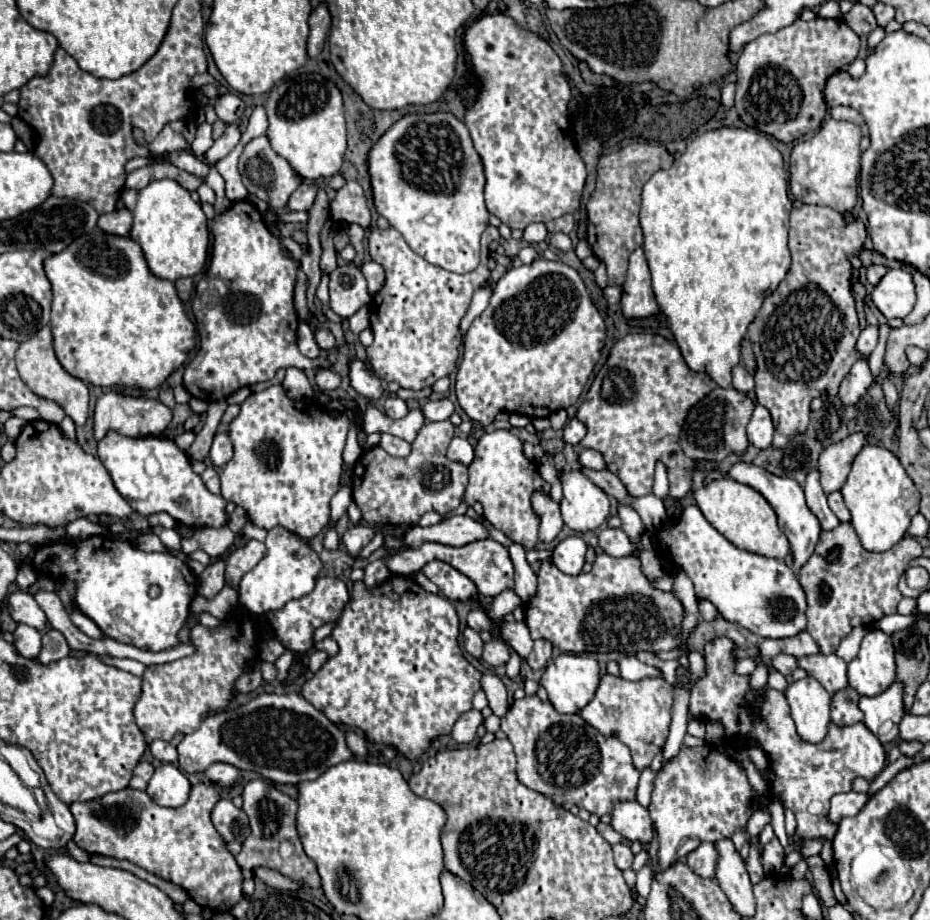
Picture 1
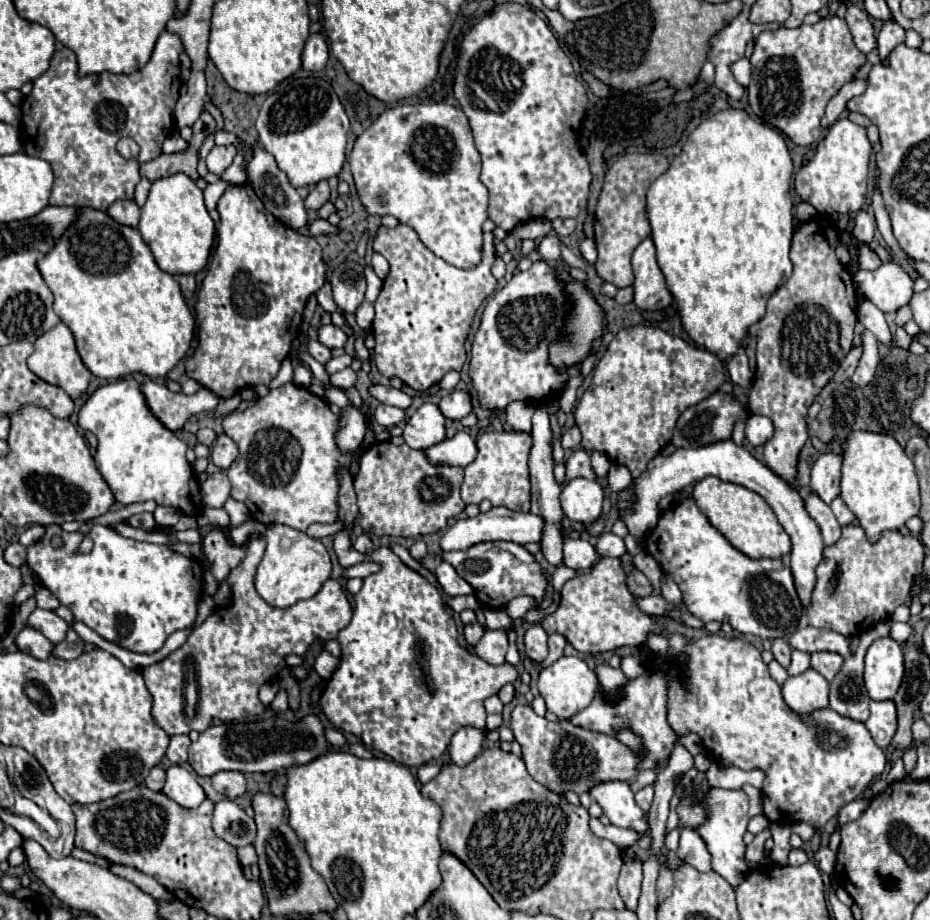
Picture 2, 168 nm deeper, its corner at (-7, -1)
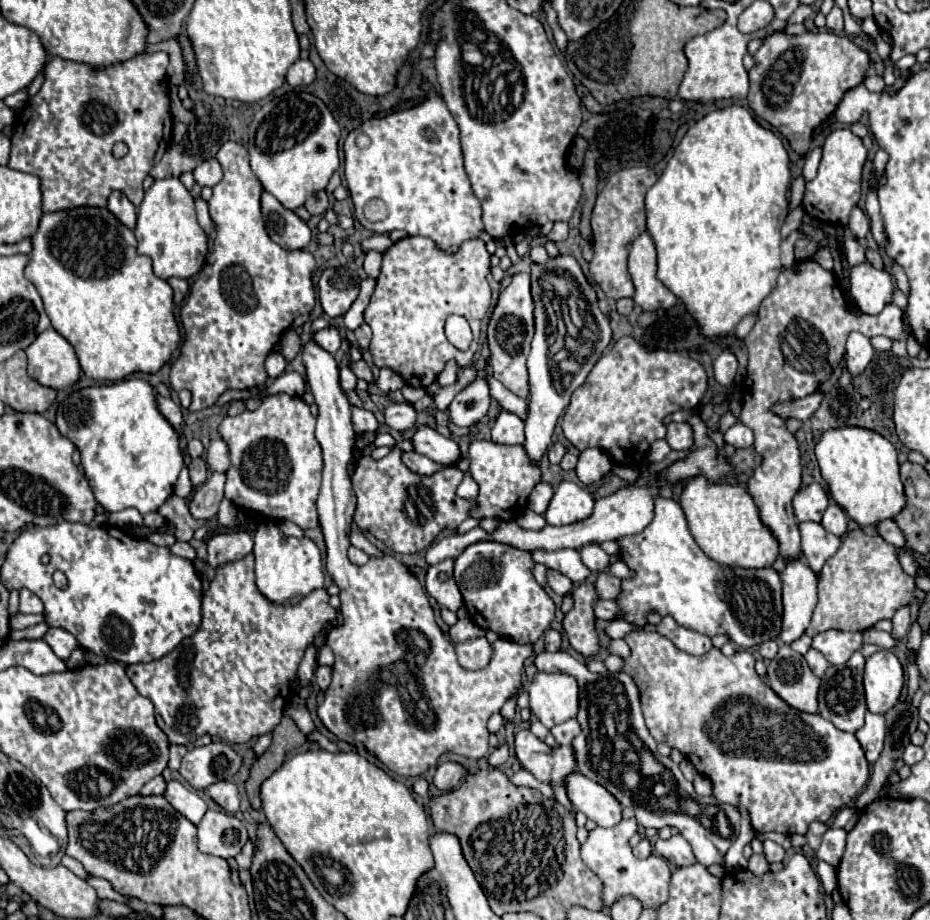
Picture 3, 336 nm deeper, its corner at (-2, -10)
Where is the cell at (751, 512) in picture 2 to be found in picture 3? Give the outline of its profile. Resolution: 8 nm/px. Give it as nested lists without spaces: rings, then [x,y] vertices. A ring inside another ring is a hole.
[[[706,476],[688,480],[680,496],[680,506],[688,518],[690,532],[704,554],[718,564],[742,568],[766,568],[778,558],[778,544],[764,528],[752,496],[740,486],[730,482],[710,482]]]

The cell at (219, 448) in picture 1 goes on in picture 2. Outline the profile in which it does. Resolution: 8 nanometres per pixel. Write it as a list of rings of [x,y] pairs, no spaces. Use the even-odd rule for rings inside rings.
[[[225,433],[217,437],[213,449],[211,449],[211,461],[219,467],[219,469],[227,469],[235,459],[237,459],[239,451],[237,451],[237,445],[231,437],[227,437]]]

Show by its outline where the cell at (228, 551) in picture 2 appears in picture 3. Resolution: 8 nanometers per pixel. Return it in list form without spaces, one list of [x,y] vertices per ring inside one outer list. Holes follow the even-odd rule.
[[[224,532],[216,534],[208,540],[208,564],[218,568],[220,564],[228,564],[244,558],[252,552],[252,536],[248,532]]]

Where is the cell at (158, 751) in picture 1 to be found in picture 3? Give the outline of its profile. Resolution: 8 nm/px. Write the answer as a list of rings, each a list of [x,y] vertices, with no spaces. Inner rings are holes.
[[[170,746],[170,762],[168,762],[168,768],[170,770],[178,770],[186,752],[188,752],[186,746]]]

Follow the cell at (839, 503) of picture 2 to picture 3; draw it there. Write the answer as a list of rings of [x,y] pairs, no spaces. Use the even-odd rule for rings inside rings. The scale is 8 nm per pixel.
[[[830,504],[822,516],[820,522],[828,532],[832,532],[834,536],[844,536],[846,534],[846,526],[848,526],[848,516],[846,512],[838,506],[838,504]]]

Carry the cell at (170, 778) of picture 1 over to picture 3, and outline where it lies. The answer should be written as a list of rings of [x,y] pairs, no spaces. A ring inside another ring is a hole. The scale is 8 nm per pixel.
[[[168,782],[164,798],[166,798],[184,818],[188,818],[192,824],[200,824],[202,816],[204,816],[206,810],[208,810],[206,804],[204,804],[204,800],[202,800],[194,790],[190,790],[188,786],[184,786],[182,782]]]

